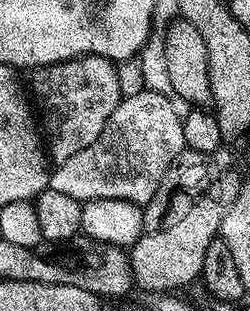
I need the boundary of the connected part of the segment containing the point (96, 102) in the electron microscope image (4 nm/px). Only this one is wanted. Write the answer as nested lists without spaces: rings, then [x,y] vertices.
[[[99,55],[64,59],[61,63],[38,67],[32,75],[33,80],[27,83],[27,87],[39,116],[48,158],[54,164],[67,161],[67,157],[75,157],[79,149],[87,149],[87,145],[91,145],[91,141],[103,133],[103,125],[107,125],[111,113],[115,113],[123,98],[119,89],[117,63]]]

